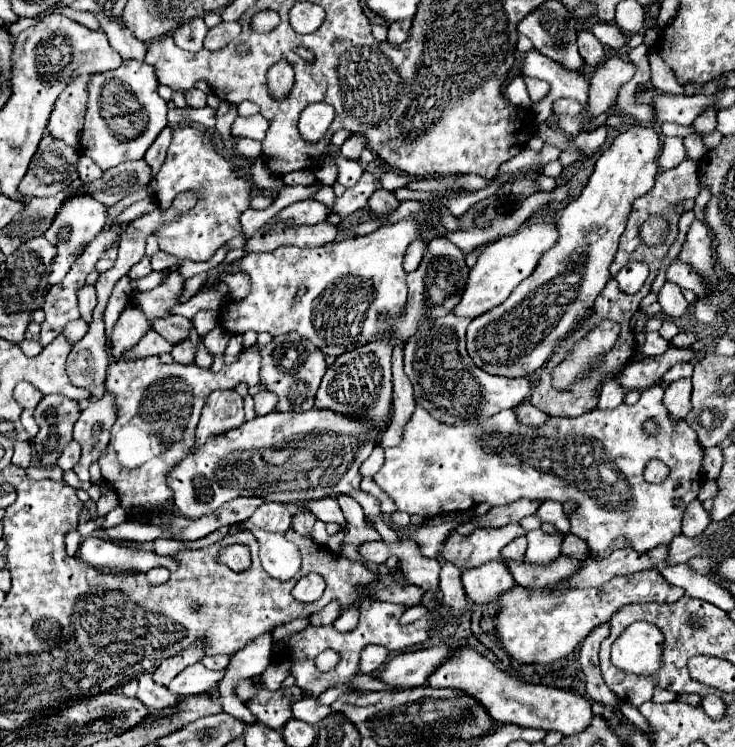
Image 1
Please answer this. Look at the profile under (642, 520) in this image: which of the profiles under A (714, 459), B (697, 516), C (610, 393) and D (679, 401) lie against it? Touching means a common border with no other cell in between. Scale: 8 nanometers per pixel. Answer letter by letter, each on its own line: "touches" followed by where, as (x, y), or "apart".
A: touches (701, 464)
B: touches (683, 514)
C: touches (609, 408)
D: touches (668, 410)

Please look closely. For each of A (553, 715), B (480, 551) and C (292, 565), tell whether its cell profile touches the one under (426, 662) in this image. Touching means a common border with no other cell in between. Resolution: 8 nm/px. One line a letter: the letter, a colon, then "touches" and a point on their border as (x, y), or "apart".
A: touches (439, 664)
B: apart
C: apart

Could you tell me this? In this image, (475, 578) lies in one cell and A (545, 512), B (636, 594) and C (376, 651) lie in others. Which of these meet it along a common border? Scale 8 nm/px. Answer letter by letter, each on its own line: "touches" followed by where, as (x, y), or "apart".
A: apart
B: touches (505, 592)
C: apart

